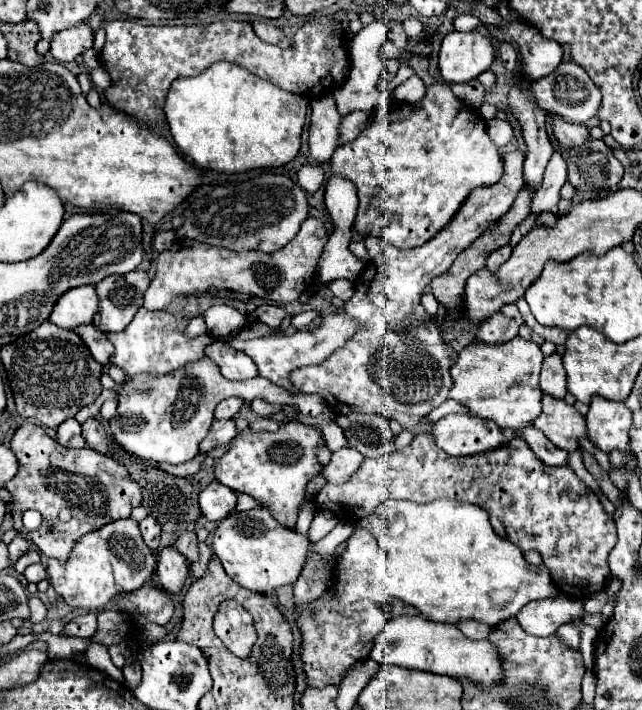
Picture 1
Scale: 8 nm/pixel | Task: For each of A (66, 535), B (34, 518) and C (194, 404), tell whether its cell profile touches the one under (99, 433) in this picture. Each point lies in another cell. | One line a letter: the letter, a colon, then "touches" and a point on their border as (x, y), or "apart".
A: touches (98, 451)
B: apart
C: touches (111, 437)

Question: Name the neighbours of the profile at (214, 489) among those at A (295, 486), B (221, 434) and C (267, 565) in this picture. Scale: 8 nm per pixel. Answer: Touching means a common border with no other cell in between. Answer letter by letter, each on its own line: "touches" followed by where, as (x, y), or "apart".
A: touches (226, 485)
B: apart
C: touches (224, 518)

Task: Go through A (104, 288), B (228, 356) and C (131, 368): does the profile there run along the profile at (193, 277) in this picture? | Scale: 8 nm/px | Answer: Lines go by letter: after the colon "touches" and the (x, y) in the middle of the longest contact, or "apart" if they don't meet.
A: touches (144, 293)
B: apart
C: touches (152, 310)

